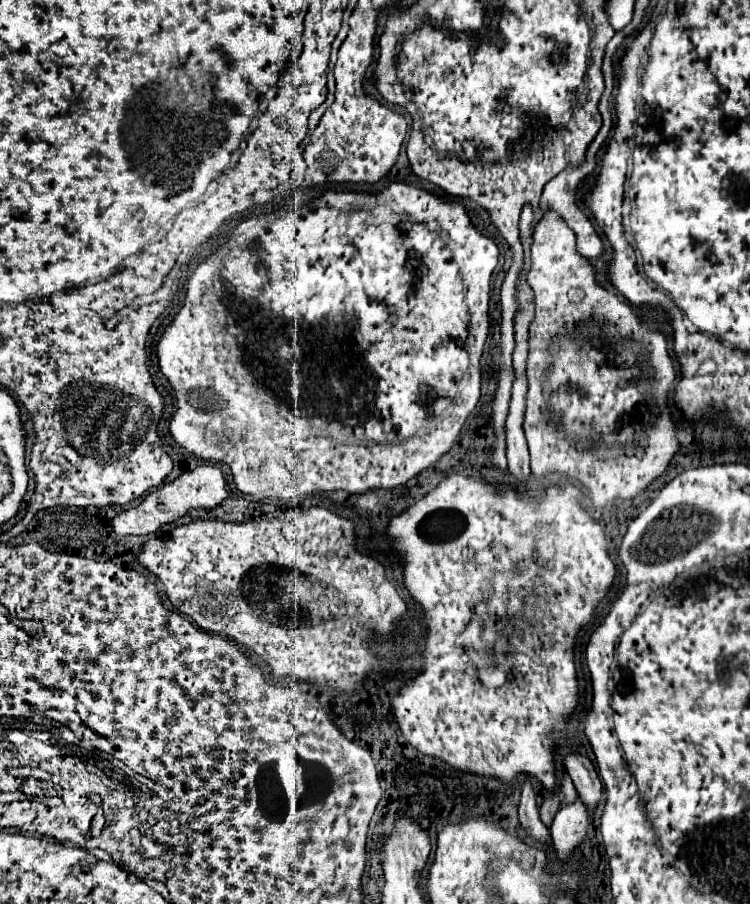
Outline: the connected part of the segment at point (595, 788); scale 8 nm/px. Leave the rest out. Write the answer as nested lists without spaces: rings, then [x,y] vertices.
[[[565,754],[565,768],[577,788],[579,800],[583,800],[587,804],[587,812],[593,814],[601,800],[601,792],[603,792],[601,780],[593,764],[581,754]]]

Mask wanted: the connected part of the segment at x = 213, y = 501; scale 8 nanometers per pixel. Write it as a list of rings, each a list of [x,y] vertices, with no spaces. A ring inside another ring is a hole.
[[[199,466],[191,472],[181,474],[171,484],[163,484],[157,490],[153,490],[147,500],[143,500],[137,508],[129,508],[119,512],[113,518],[113,530],[123,536],[147,536],[157,532],[163,524],[173,524],[181,516],[185,516],[193,508],[217,508],[227,498],[225,478],[217,466]]]

